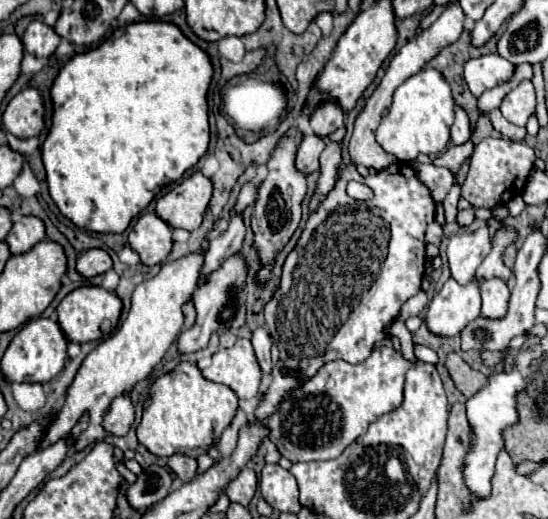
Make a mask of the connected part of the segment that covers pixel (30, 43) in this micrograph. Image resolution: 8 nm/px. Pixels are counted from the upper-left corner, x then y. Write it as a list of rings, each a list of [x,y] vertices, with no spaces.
[[[32,21],[20,39],[22,39],[24,51],[30,55],[36,55],[38,59],[50,57],[60,43],[60,35],[42,21]]]

